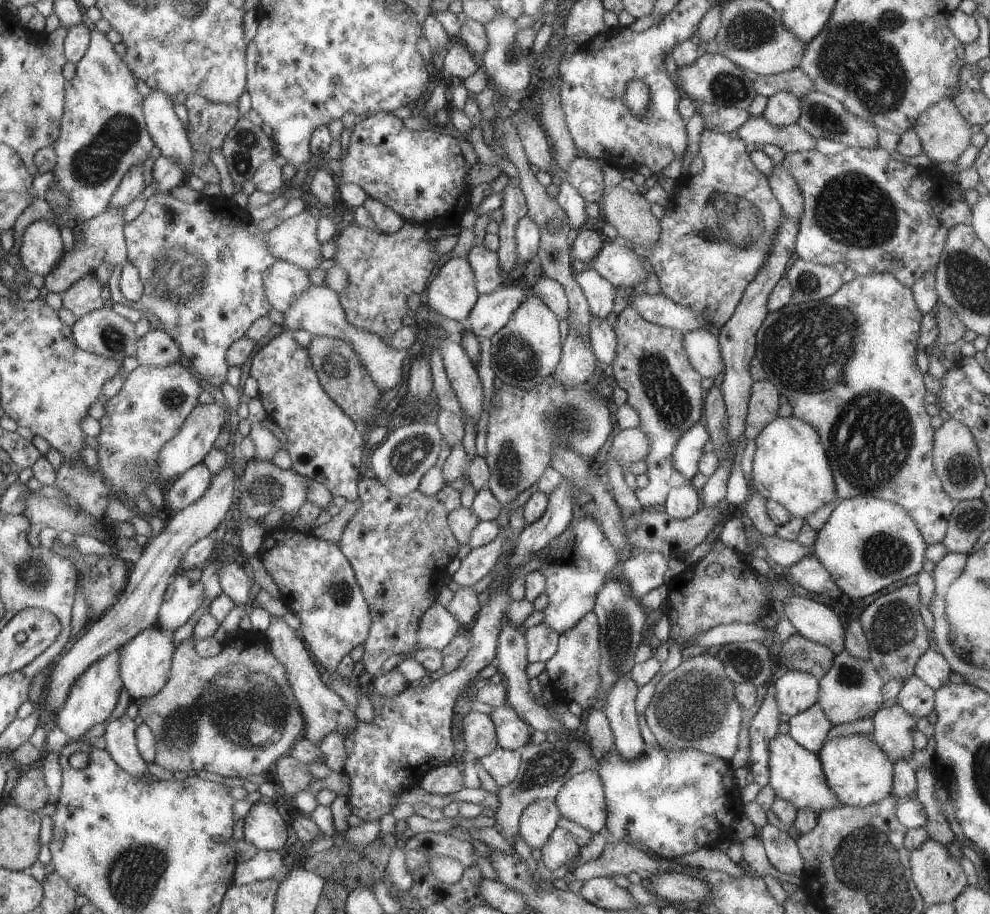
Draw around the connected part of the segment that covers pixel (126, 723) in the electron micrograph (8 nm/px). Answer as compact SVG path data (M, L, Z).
M123 713L114 720L107 720L104 733L105 750L121 770L131 776L150 776L147 763L139 756L136 747L133 720Z

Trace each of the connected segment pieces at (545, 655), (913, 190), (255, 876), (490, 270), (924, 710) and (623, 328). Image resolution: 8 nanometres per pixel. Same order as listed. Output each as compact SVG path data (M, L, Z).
M545 622L527 628L524 637L526 640L526 661L529 665L544 663L555 654L558 634L548 628Z
M849 147L841 152L823 155L819 151L785 153L778 162L797 183L803 198L803 212L798 222L794 242L794 257L820 264L841 262L855 275L889 273L899 284L913 286L925 272L935 270L947 232L953 226L971 225L972 214L961 192L943 182L943 192L937 192L939 182L929 168L904 163L895 153L881 147Z
M257 851L246 862L236 863L233 873L233 885L243 886L255 881L273 878L280 881L285 877L289 869L283 866L283 857L278 852Z
M479 243L469 249L465 258L475 276L475 288L478 294L491 293L501 286L504 277L495 251L489 251Z
M913 675L903 680L895 700L909 716L919 719L927 716L934 709L934 694L935 691L932 688Z
M631 306L624 308L617 316L616 322L612 326L616 334L616 352L613 362L611 362L611 379L616 385L625 390L626 403L637 412L639 416L639 426L641 432L649 436L649 452L643 458L645 462L645 476L648 478L646 487L634 491L636 499L641 503L642 508L651 508L652 506L663 506L665 496L671 488L680 486L692 486L691 481L685 476L681 476L671 462L671 452L677 444L677 440L685 434L695 423L701 422L703 389L701 389L700 380L702 376L697 374L683 350L682 332L669 327L662 327L647 322L641 318Z

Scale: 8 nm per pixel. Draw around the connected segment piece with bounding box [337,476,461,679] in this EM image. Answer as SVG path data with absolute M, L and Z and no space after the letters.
M362 476L358 478L356 485L358 490L359 510L347 520L347 524L345 524L345 528L343 528L343 532L341 532L341 536L337 542L337 546L339 546L341 554L343 554L343 556L349 561L349 566L353 569L357 586L361 589L363 598L368 606L371 617L371 626L369 627L367 638L365 638L365 642L363 643L364 653L362 661L365 672L371 674L375 679L379 675L389 672L391 668L395 668L395 666L403 660L405 654L411 654L413 650L417 651L417 626L419 626L421 615L433 603L435 603L439 586L443 585L443 578L446 574L446 565L454 558L457 548L459 548L458 542L454 539L451 530L449 530L447 514L449 514L451 510L455 510L461 506L459 500L460 493L450 485L444 484L441 487L441 490L438 490L433 496L423 496L421 492L417 492L417 489L413 492L409 492L409 494L406 494L405 496L397 496L387 492L377 479L369 479Z

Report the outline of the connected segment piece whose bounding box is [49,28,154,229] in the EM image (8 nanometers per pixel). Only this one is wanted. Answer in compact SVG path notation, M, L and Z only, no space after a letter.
M96 28L90 31L85 54L75 63L74 76L65 80L63 114L59 120L59 136L51 144L56 160L50 188L69 196L67 218L58 217L59 229L69 222L83 222L103 213L123 175L133 166L141 166L153 148L146 129L142 96L135 86L136 78L114 51L105 33Z

